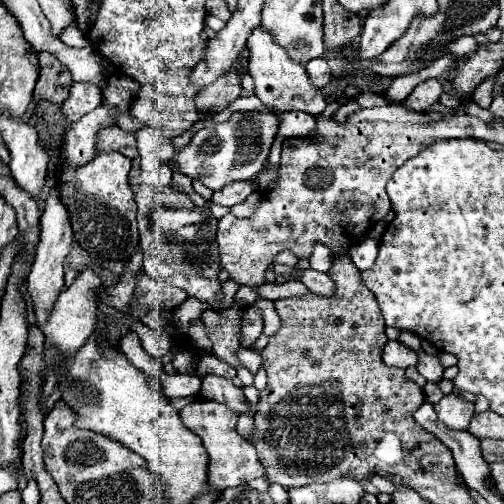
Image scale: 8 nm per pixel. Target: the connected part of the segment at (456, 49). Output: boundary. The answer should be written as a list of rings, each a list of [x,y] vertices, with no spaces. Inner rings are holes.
[[[462,36],[462,38],[454,40],[454,42],[446,48],[446,52],[452,52],[452,54],[470,54],[470,52],[476,50],[476,48],[478,48],[478,42],[476,42],[474,36]]]

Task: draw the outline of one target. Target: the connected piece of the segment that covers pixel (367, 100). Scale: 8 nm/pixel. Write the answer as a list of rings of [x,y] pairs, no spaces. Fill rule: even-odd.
[[[363,92],[359,94],[356,97],[356,100],[362,108],[372,108],[372,107],[379,107],[386,104],[393,104],[383,96],[371,92]]]

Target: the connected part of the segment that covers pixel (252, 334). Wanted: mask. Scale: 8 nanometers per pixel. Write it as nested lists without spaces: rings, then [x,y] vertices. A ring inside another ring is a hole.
[[[246,308],[242,314],[242,346],[252,346],[262,334],[262,316],[256,308]]]

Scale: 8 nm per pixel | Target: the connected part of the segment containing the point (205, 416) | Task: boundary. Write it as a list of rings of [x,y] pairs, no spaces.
[[[194,396],[194,402],[186,404],[180,412],[182,422],[190,432],[200,436],[206,452],[208,452],[208,484],[210,488],[222,492],[226,488],[236,488],[252,482],[254,478],[264,476],[264,466],[256,456],[256,450],[250,442],[246,442],[242,436],[236,432],[236,422],[238,414],[232,412],[228,406],[216,402],[216,400],[206,400],[204,396]]]

